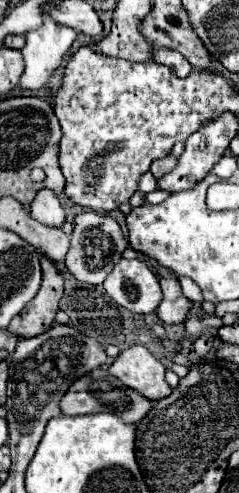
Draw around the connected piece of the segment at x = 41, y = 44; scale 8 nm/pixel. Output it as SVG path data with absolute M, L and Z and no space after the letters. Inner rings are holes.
M51 16L43 18L37 30L27 32L27 44L21 50L25 58L25 72L19 86L29 92L41 90L53 70L63 60L63 54L71 48L77 32L55 22Z

